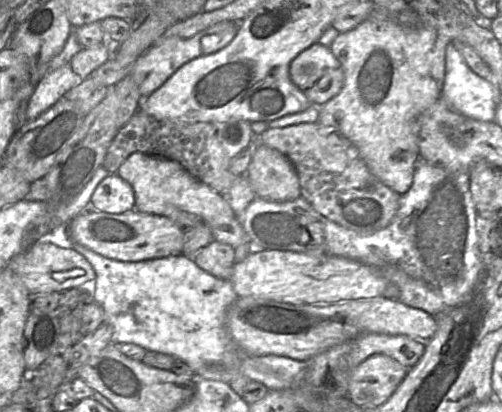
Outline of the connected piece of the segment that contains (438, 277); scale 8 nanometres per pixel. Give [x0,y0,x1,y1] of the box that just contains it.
[240,159,483,317]

